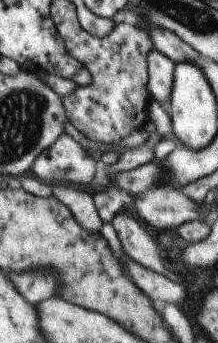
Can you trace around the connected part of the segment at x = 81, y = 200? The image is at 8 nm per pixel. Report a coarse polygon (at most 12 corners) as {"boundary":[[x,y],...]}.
{"boundary":[[52,185],[82,229],[99,233],[103,221],[86,191]]}

